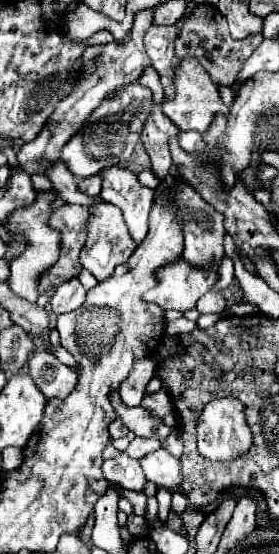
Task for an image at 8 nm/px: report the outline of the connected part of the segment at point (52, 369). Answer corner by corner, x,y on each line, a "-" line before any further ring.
47,351
33,353
33,357
27,361
27,373
47,399
67,397
67,393
71,393
71,389
77,385
77,373
59,363

